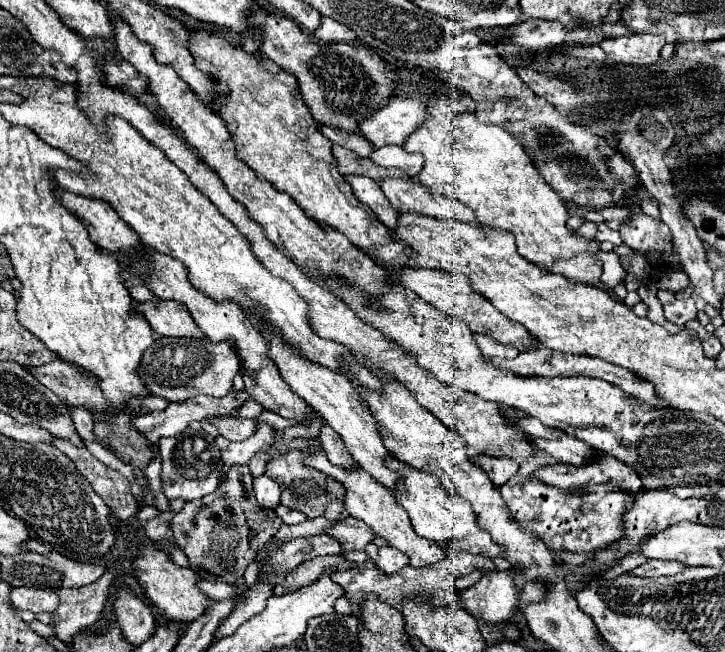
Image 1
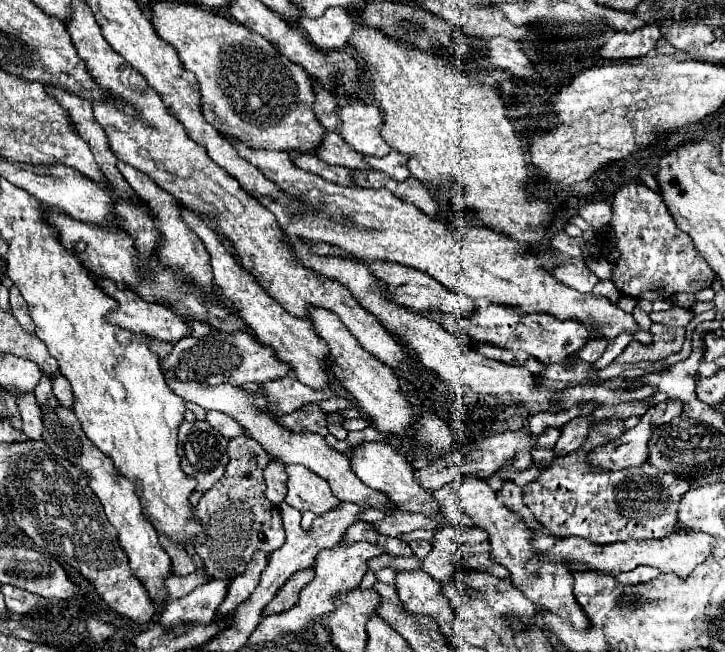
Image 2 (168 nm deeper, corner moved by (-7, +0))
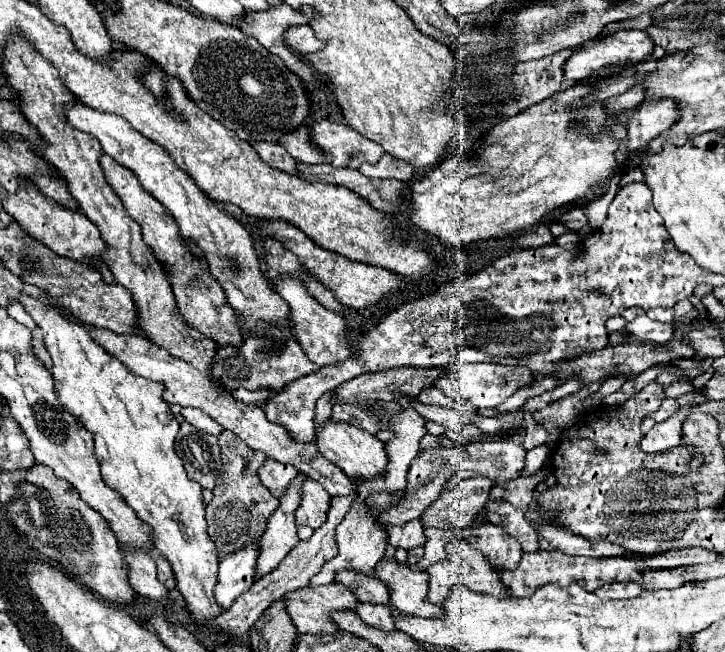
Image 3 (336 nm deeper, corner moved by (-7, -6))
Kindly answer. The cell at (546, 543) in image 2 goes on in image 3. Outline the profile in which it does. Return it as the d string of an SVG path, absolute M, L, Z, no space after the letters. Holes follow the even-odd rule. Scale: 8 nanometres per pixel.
M489 498L487 516L493 526L499 526L509 536L513 536L521 544L523 552L537 552L539 550L539 536L535 534L535 528L525 522L521 508L511 506L503 498Z

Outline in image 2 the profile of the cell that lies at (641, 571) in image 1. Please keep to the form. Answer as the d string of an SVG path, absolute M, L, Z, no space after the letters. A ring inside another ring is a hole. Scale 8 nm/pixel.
M647 566L647 568L635 568L631 572L625 572L625 574L619 574L619 580L623 584L643 584L647 580L653 580L657 578L657 570Z

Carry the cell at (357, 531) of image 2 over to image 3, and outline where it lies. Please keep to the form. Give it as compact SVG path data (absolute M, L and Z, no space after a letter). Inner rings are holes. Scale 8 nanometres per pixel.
M471 442L465 446L455 446L455 448L433 448L433 450L425 450L419 452L419 456L415 456L415 460L411 462L409 468L409 486L407 486L407 500L403 500L403 504L399 504L399 508L391 508L387 512L383 512L383 516L379 516L379 524L389 530L391 526L399 526L405 524L409 520L419 518L425 508L435 502L441 492L443 492L443 484L457 472L461 470L475 470L483 476L487 476L489 480L497 482L499 486L507 484L509 480L517 478L519 472L523 470L525 462L525 448L521 444L513 444L513 442Z

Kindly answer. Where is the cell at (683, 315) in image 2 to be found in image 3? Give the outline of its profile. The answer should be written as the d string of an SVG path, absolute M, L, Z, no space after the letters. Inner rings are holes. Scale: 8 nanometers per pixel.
M637 316L633 322L627 324L627 330L639 340L653 340L657 344L669 342L675 334L673 324L663 324L663 322L651 320L649 316Z

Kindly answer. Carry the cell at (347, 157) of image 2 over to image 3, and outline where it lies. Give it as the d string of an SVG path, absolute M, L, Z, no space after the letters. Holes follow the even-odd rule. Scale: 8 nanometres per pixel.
M301 126L297 132L291 132L289 136L283 136L281 144L299 162L305 162L305 164L331 162L331 154L329 152L323 152L317 146L313 146L311 128L307 128L307 126Z

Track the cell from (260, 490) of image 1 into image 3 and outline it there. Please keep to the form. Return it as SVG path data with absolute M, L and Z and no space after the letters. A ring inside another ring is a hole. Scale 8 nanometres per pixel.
M267 460L261 470L259 470L259 478L263 482L263 486L275 496L281 498L287 494L289 484L295 480L299 472L295 468L291 468L289 464L279 464L273 460Z

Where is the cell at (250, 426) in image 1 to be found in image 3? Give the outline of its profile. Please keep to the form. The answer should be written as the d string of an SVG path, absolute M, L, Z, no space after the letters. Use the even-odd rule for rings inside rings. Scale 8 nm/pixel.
M183 408L181 414L183 414L183 418L185 418L189 424L193 424L195 428L199 428L201 432L207 432L207 434L213 434L213 436L219 436L219 434L223 432L221 424L217 424L211 416L207 416L207 414L201 412L201 410Z

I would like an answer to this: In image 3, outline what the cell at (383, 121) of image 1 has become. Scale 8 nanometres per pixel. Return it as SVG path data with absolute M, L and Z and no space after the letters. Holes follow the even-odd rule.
M321 120L311 128L311 142L333 156L333 166L359 168L363 162L379 162L383 148L347 124Z

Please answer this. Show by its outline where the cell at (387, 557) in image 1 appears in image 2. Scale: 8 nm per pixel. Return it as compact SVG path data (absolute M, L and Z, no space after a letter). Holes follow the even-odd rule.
M387 538L383 542L383 550L389 552L391 556L411 556L413 550L409 548L407 542L403 542L401 538Z

